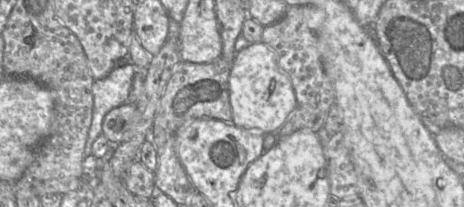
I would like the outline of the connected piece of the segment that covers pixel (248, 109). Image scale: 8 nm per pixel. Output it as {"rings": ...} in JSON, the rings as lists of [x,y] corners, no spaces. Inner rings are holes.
{"rings":[[[261,41],[250,43],[235,53],[228,78],[228,89],[231,122],[253,134],[266,135],[278,131],[297,108],[290,78],[279,67],[274,51]]]}

